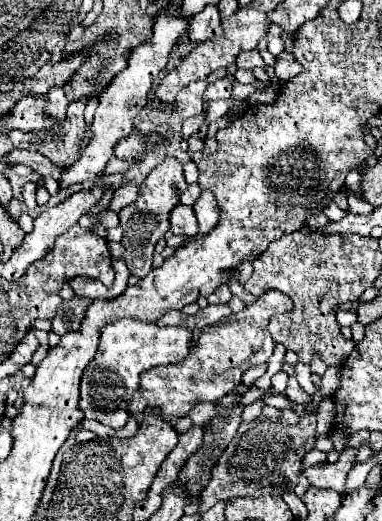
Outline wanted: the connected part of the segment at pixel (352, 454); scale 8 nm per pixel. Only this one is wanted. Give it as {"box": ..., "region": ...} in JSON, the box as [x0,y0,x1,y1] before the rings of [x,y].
{"box":[304,448,358,494],"region":[[[346,448],[336,464],[306,468],[304,474],[306,474],[310,486],[314,486],[314,488],[332,488],[332,490],[342,494],[344,484],[346,484],[346,476],[348,476],[350,468],[356,464],[356,452],[358,450],[354,450],[354,448]]]}

